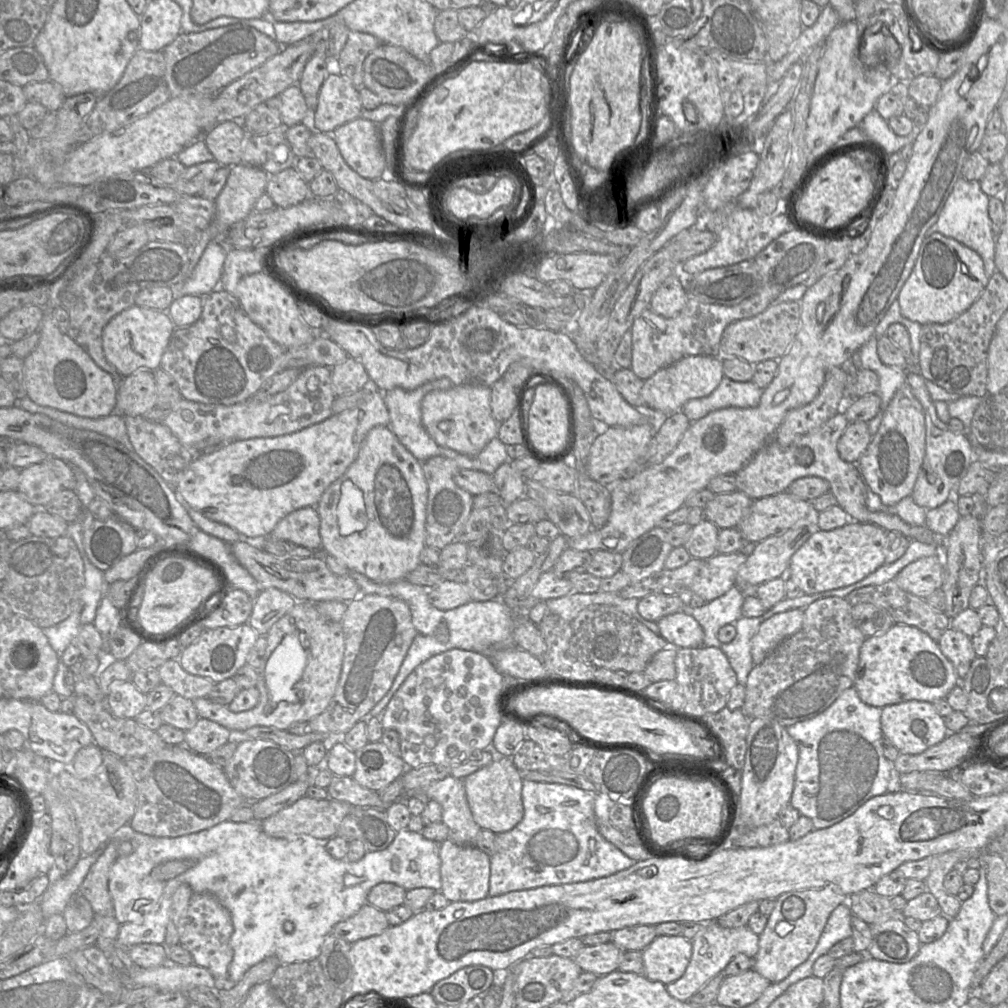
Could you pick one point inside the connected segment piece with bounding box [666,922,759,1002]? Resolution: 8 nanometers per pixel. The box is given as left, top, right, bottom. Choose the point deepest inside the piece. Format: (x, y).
(713, 947)

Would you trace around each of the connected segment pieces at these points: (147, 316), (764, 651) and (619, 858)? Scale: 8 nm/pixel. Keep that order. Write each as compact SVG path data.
M134 305L114 316L104 327L104 355L122 377L130 376L142 369L155 371L160 368L162 355L175 329L176 326L166 311Z
M791 609L777 613L761 623L751 641L754 666L762 663L784 639L800 629L803 614L802 609Z
M523 780L524 816L513 829L497 833L495 836L495 853L490 856L489 896L547 885L589 881L607 877L631 867L636 861L606 840L598 830L597 796L600 796L602 802L608 807L609 803L614 803L605 793L592 793L560 783Z

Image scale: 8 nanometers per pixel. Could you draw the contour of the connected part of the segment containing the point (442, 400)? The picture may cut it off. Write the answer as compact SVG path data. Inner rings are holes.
M454 385L446 391L431 391L422 399L421 412L429 436L439 446L464 455L476 456L498 434L499 424L490 407L490 387L485 385Z

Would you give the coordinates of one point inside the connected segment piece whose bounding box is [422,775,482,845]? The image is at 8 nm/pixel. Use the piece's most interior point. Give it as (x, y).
(450, 793)

